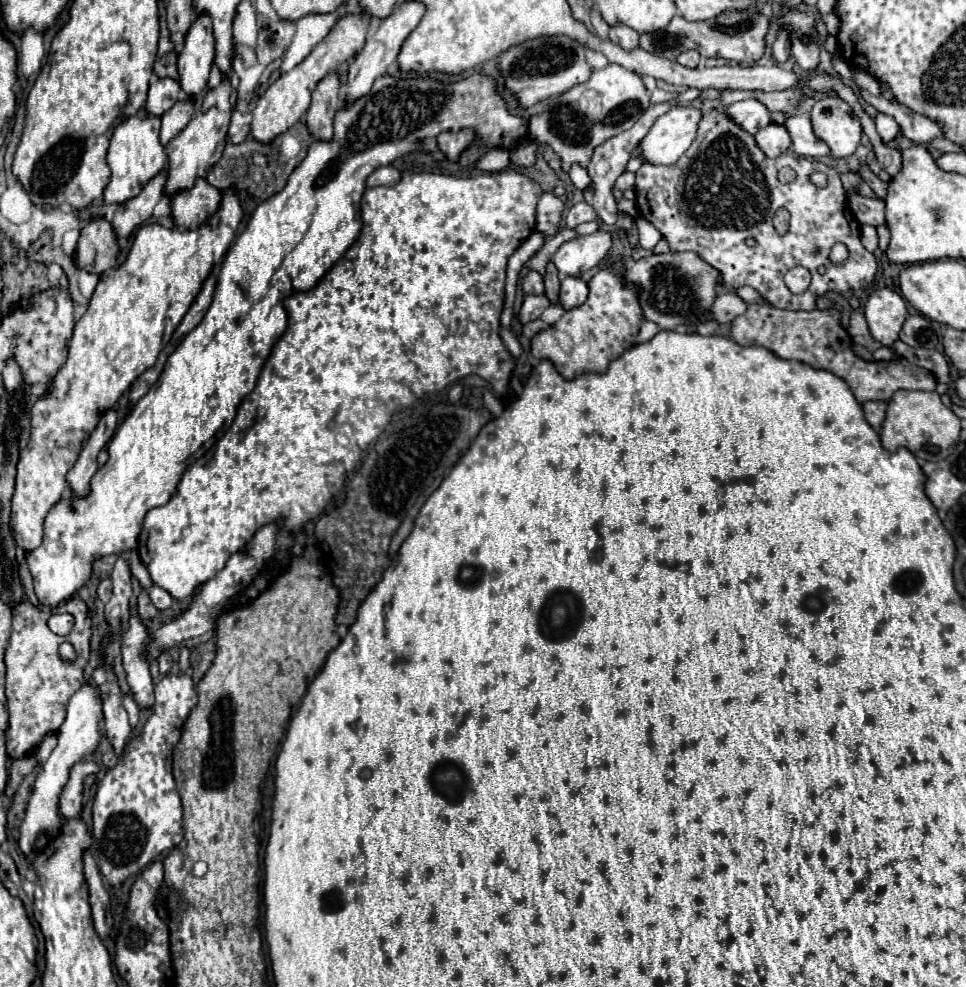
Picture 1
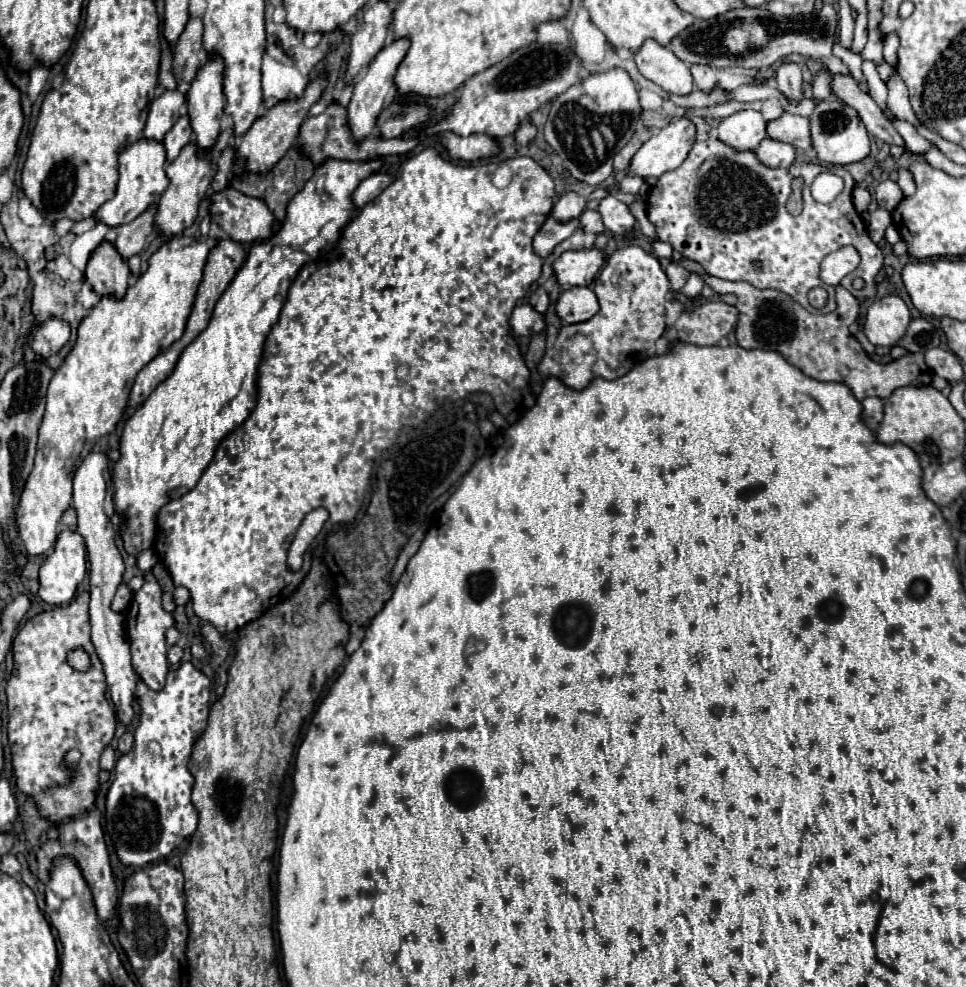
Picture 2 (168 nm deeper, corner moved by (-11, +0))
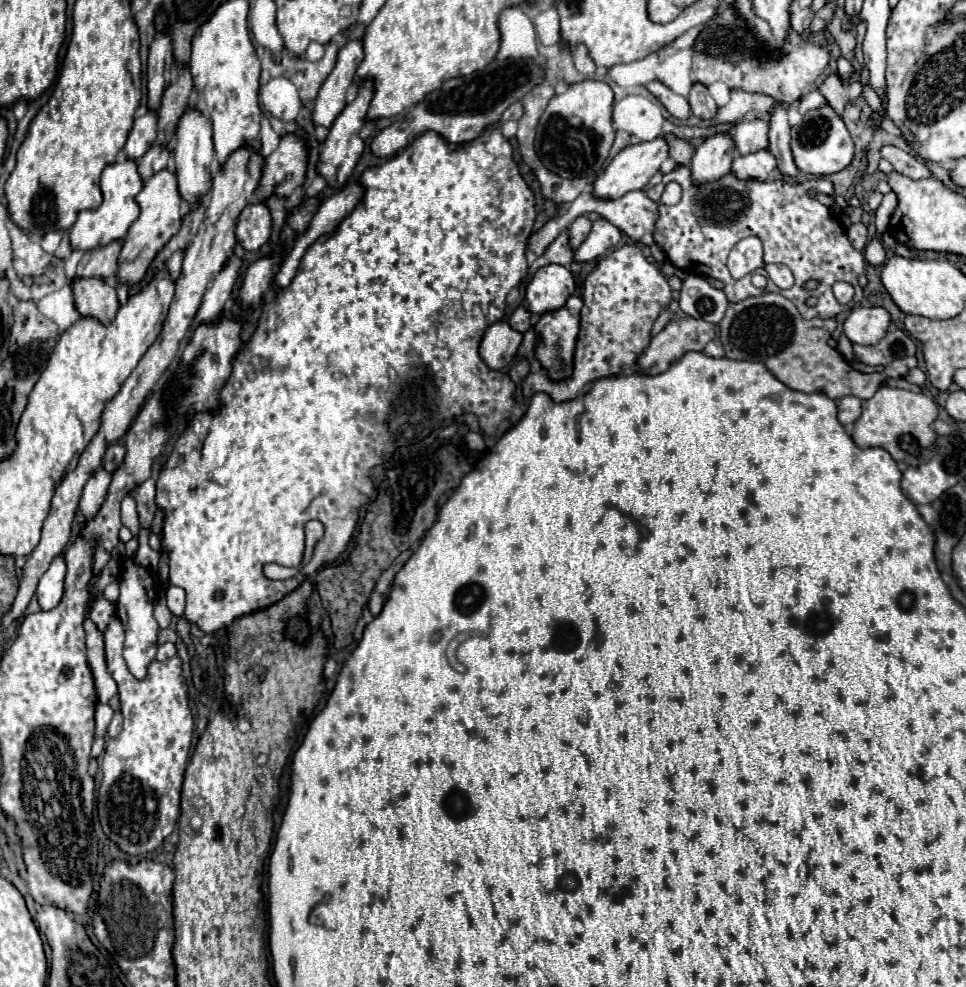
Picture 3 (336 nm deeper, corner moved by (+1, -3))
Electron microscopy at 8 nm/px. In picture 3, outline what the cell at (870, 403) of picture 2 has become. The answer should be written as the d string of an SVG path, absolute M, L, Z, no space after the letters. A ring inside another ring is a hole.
M856 397L838 399L836 405L838 405L838 421L840 421L842 425L854 423L854 421L860 417L860 413L862 413L862 403L860 403L860 399L856 399Z

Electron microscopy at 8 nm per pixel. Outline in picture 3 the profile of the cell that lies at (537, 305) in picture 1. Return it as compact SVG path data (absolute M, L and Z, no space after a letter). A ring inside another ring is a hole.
M506 321L494 323L484 333L480 341L480 357L494 371L504 371L516 355L516 349L522 343L522 335L514 331Z

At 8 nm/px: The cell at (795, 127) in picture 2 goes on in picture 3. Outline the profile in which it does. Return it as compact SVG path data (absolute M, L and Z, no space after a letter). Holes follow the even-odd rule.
M754 119L748 123L738 123L732 131L732 141L736 153L748 155L768 147L768 123L762 119Z

